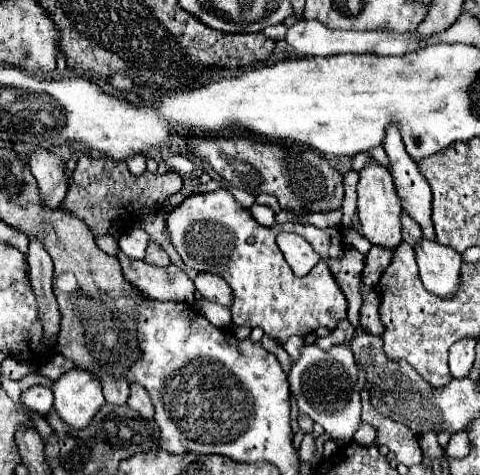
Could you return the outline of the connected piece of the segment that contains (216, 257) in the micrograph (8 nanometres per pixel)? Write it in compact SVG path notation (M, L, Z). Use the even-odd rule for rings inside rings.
M217 189L213 193L195 193L179 203L167 215L167 233L187 267L205 267L203 271L221 275L229 283L233 289L230 311L235 325L261 327L265 335L285 343L291 335L305 337L321 325L333 331L347 317L347 299L323 261L323 257L343 255L343 235L337 227L317 229L301 223L263 227L227 189ZM281 231L299 233L321 255L321 261L307 277L295 277L279 251L275 237Z

